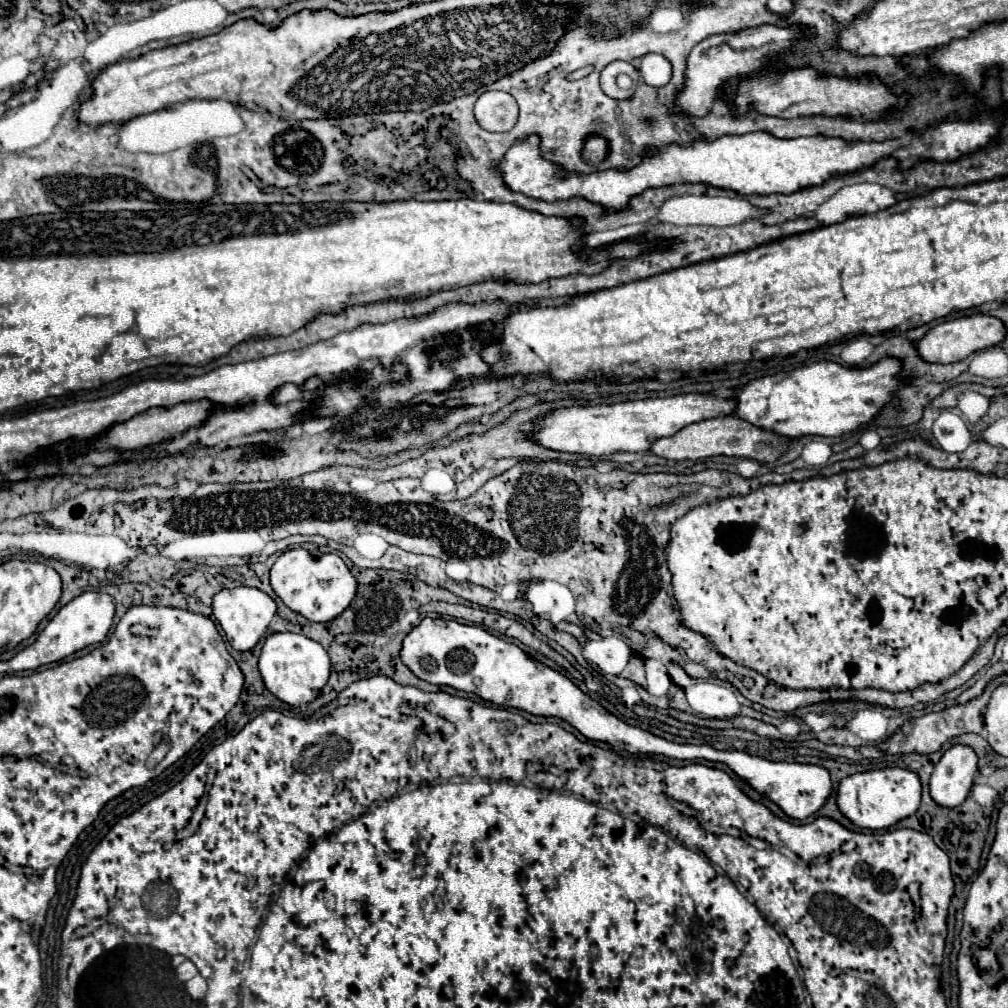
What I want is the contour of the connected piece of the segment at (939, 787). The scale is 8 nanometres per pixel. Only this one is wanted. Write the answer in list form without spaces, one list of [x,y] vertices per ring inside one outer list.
[[[951,746],[937,762],[931,780],[931,798],[945,808],[955,808],[965,802],[977,774],[977,754],[969,746]]]

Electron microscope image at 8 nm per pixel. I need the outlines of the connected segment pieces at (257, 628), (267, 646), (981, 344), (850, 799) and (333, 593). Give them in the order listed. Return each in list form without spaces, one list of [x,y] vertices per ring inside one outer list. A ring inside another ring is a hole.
[[[241,586],[241,588],[231,588],[231,590],[219,590],[213,596],[213,616],[221,624],[229,644],[241,652],[251,650],[263,638],[263,634],[267,632],[267,626],[275,614],[277,614],[275,602],[257,588]]]
[[[277,632],[267,636],[259,656],[259,672],[267,690],[291,706],[313,702],[321,688],[327,684],[329,670],[331,662],[325,648],[303,634]]]
[[[973,314],[973,316],[963,316],[963,318],[955,318],[933,326],[921,340],[915,342],[915,348],[919,358],[925,362],[951,364],[971,356],[977,350],[987,350],[991,346],[997,346],[1003,338],[1005,338],[1005,326],[1001,324],[1001,320],[985,314]]]
[[[883,768],[847,776],[837,788],[837,808],[859,828],[881,830],[917,812],[921,802],[921,782],[915,772],[905,768]]]
[[[303,548],[283,552],[271,568],[271,588],[287,608],[311,622],[329,622],[337,618],[355,598],[357,580],[337,554],[311,556]]]

